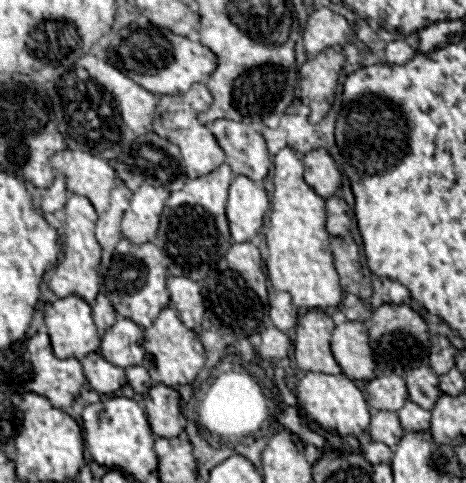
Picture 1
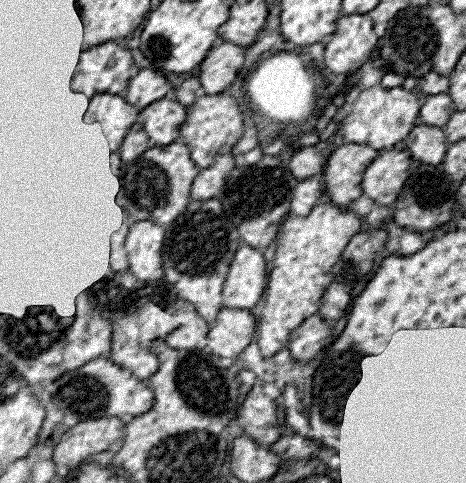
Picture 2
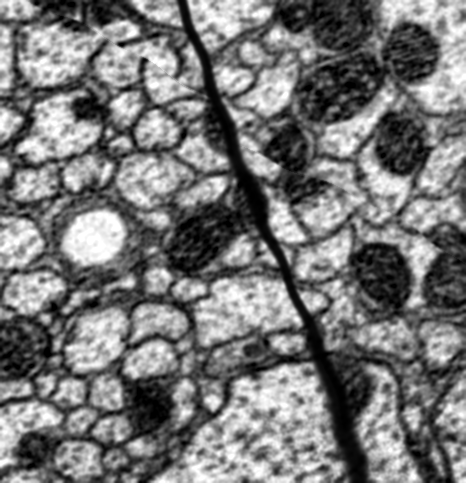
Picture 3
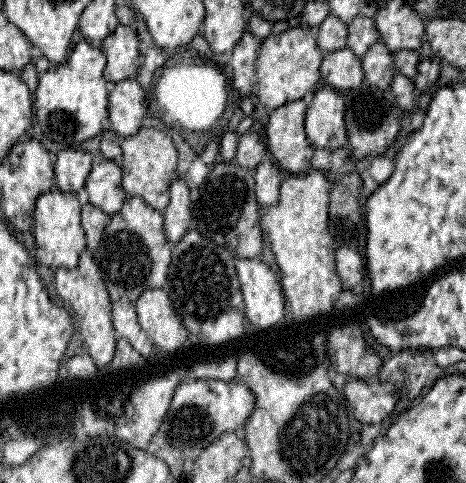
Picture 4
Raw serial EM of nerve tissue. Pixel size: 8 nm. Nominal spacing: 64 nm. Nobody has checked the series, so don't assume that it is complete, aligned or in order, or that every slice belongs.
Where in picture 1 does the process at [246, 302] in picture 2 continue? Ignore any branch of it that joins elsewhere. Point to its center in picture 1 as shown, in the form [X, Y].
[246, 203]

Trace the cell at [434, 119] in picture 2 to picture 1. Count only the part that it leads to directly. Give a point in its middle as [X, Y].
[386, 428]

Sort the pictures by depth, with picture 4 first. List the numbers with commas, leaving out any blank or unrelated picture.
4, 2, 3, 1

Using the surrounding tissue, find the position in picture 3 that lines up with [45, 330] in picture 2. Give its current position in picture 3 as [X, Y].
[347, 94]

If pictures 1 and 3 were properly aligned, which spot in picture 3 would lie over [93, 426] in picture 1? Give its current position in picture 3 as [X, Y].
[70, 99]

